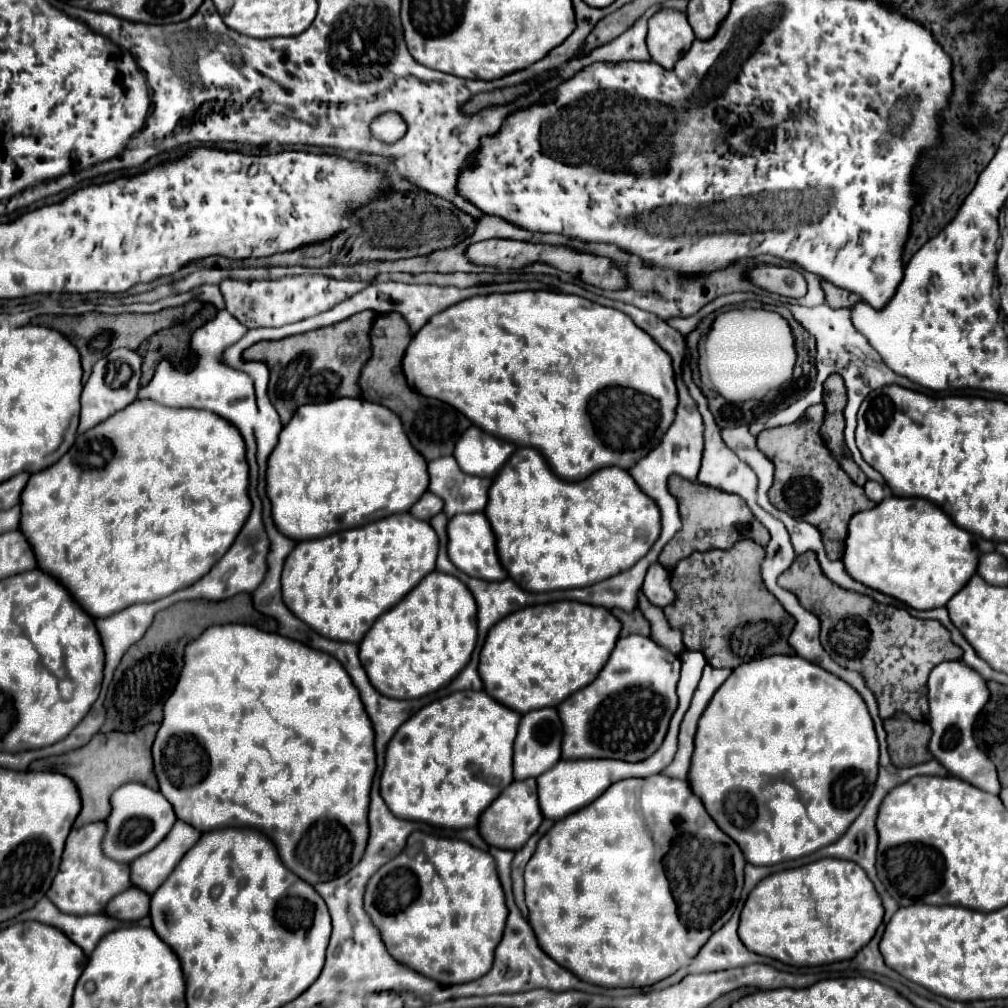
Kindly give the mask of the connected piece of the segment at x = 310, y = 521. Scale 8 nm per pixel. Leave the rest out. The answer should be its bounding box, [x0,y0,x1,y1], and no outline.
[266,399,428,541]

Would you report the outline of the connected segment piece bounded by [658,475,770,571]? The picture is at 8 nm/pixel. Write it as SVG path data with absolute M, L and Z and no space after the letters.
M678 475L668 479L668 491L676 497L682 519L682 529L666 543L658 559L668 571L672 571L680 559L692 555L692 551L712 551L712 549L726 551L740 539L752 539L762 547L768 545L770 537L766 527L756 521L752 511L748 511L746 503L738 495L728 495L720 489L706 487L696 481L686 481Z

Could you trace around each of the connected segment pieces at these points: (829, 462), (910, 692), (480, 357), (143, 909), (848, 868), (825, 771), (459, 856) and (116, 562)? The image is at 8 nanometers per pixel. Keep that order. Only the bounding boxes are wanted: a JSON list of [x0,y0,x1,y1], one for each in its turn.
[[756,405,874,559],[778,551,962,719],[402,291,676,481],[102,887,148,921],[740,859,882,967],[688,655,878,865],[364,831,508,985],[20,399,252,617]]

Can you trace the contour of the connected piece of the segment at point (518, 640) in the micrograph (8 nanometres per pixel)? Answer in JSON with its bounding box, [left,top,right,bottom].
[478,601,620,715]

